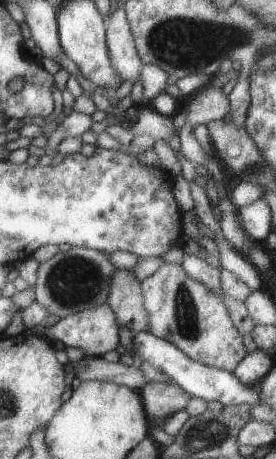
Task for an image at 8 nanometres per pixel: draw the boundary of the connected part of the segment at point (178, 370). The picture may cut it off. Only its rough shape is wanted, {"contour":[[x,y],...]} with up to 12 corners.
{"contour":[[149,332],[133,352],[191,397],[222,406],[258,404],[259,383],[191,360]]}

